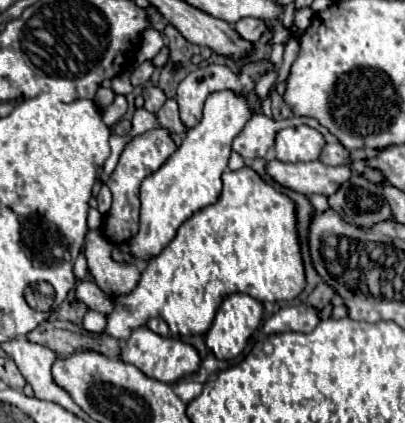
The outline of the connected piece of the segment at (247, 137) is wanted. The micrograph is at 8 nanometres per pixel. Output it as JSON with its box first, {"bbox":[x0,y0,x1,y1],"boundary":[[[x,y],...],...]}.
{"bbox":[232,114,282,158],"boundary":[[[254,114],[248,120],[246,128],[234,140],[232,148],[242,158],[264,158],[268,150],[274,146],[274,136],[280,128],[282,128],[280,122],[264,114]]]}

